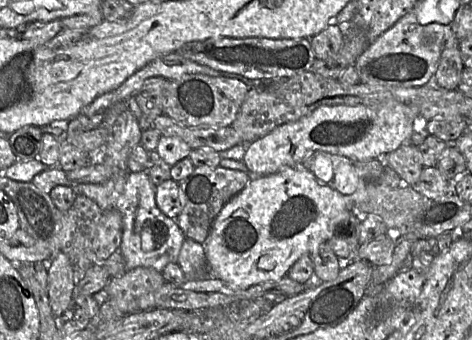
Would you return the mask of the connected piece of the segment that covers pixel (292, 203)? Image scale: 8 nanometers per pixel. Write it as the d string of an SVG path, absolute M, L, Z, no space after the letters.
M301 166L284 168L274 174L252 179L223 206L203 244L209 277L220 279L233 289L277 282L287 276L301 256L311 254L321 243L328 241L335 225L351 211L356 210L350 195L320 182L311 171Z

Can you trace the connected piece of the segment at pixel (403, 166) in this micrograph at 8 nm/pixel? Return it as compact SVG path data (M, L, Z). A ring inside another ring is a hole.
M410 143L403 144L387 154L383 157L383 161L409 185L415 185L419 181L424 168L419 148Z

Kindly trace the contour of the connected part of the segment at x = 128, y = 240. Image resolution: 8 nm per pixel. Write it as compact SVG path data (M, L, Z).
M48 168L31 181L36 187L49 194L57 185L72 186L74 192L83 194L95 201L103 210L115 209L122 216L123 234L119 252L123 256L125 269L149 267L162 272L169 263L177 263L179 253L186 239L175 219L166 216L157 206L156 187L150 180L148 169L140 172L128 171L112 176L101 184L73 183L61 168Z

